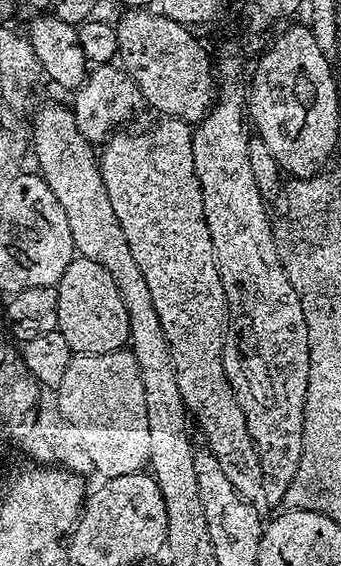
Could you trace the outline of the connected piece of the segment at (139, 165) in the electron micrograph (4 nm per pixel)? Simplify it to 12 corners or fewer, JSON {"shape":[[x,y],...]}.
{"shape":[[194,127],[99,154],[179,392],[226,478],[268,473],[225,371],[232,318]]}

